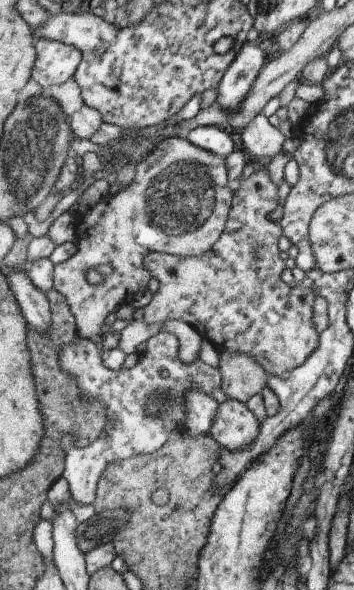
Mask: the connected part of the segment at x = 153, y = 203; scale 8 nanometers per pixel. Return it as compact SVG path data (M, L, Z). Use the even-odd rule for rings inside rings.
M175 135L165 141L153 151L149 159L145 159L137 167L137 179L131 183L129 189L109 195L101 199L99 205L91 209L91 213L83 215L75 223L75 245L77 253L67 259L65 263L57 265L55 269L55 289L65 295L65 299L71 303L71 311L77 317L79 335L83 339L101 341L105 335L105 321L115 311L115 305L121 305L129 299L129 287L133 287L133 295L149 285L149 269L147 269L147 255L151 253L163 253L163 255L177 255L177 257L199 257L203 255L223 233L227 215L229 215L229 203L231 191L227 187L223 167L223 157L201 149L199 145L191 143L185 135ZM95 269L103 275L103 285L91 285L87 281L85 271Z

